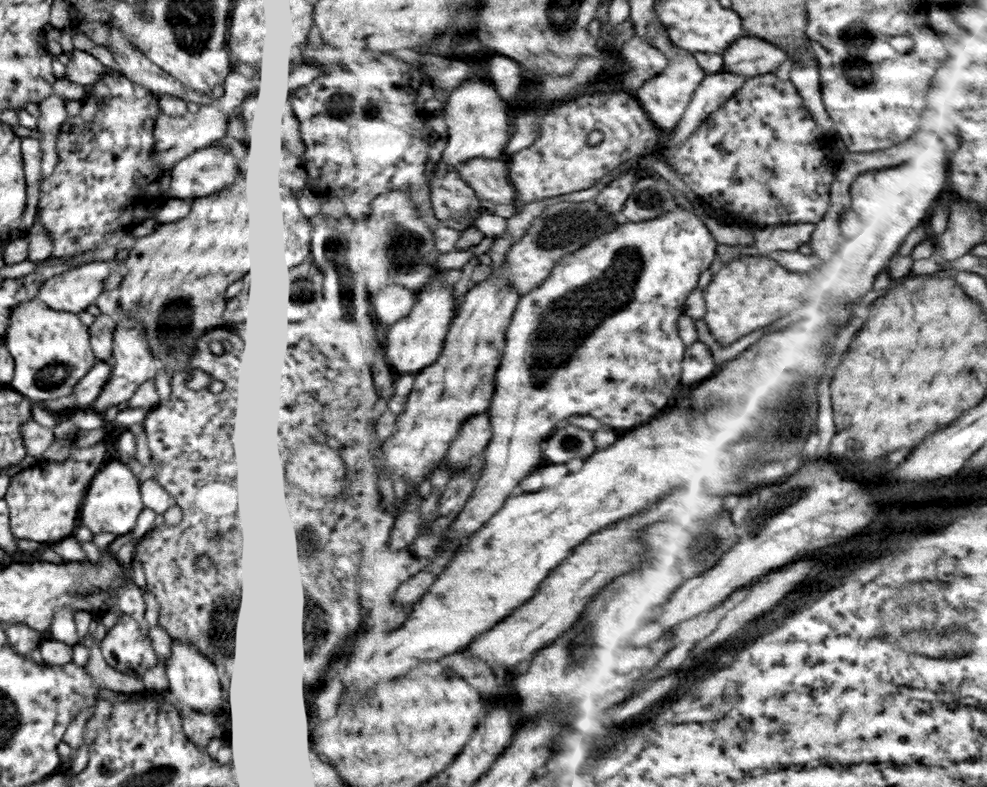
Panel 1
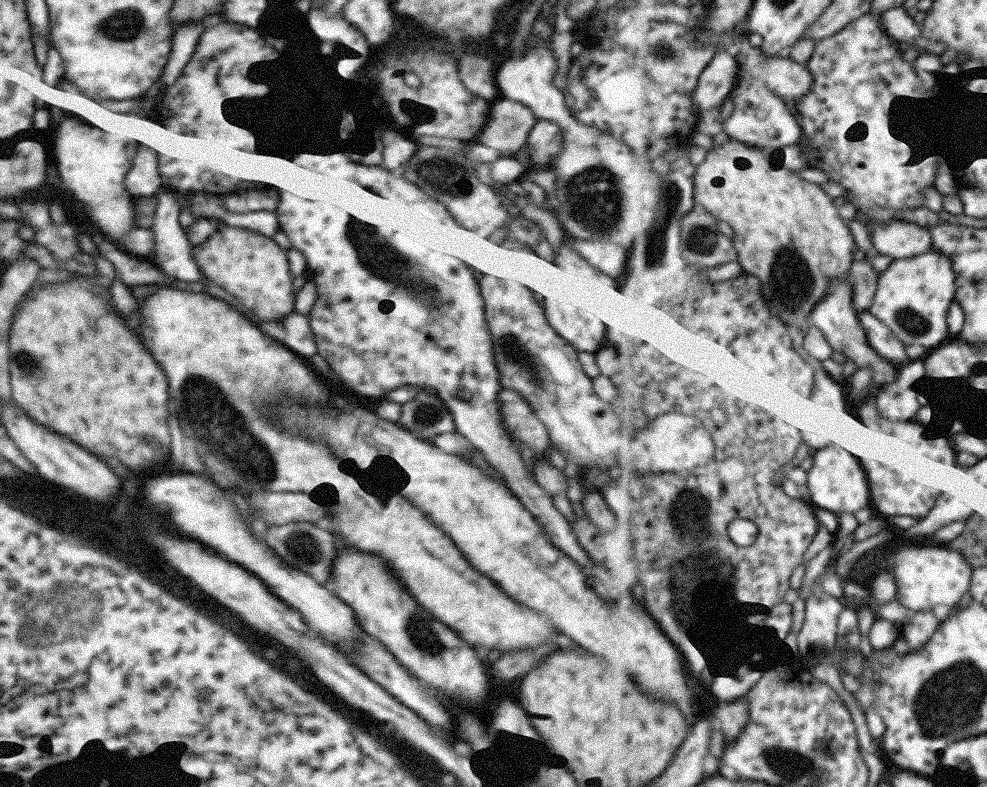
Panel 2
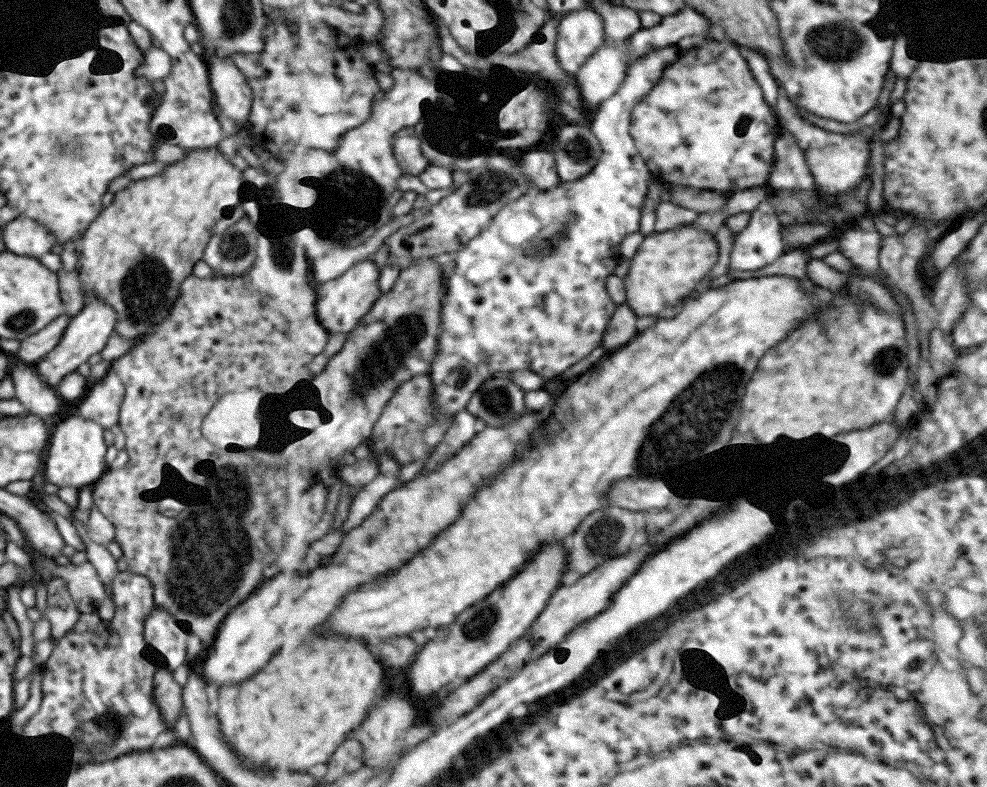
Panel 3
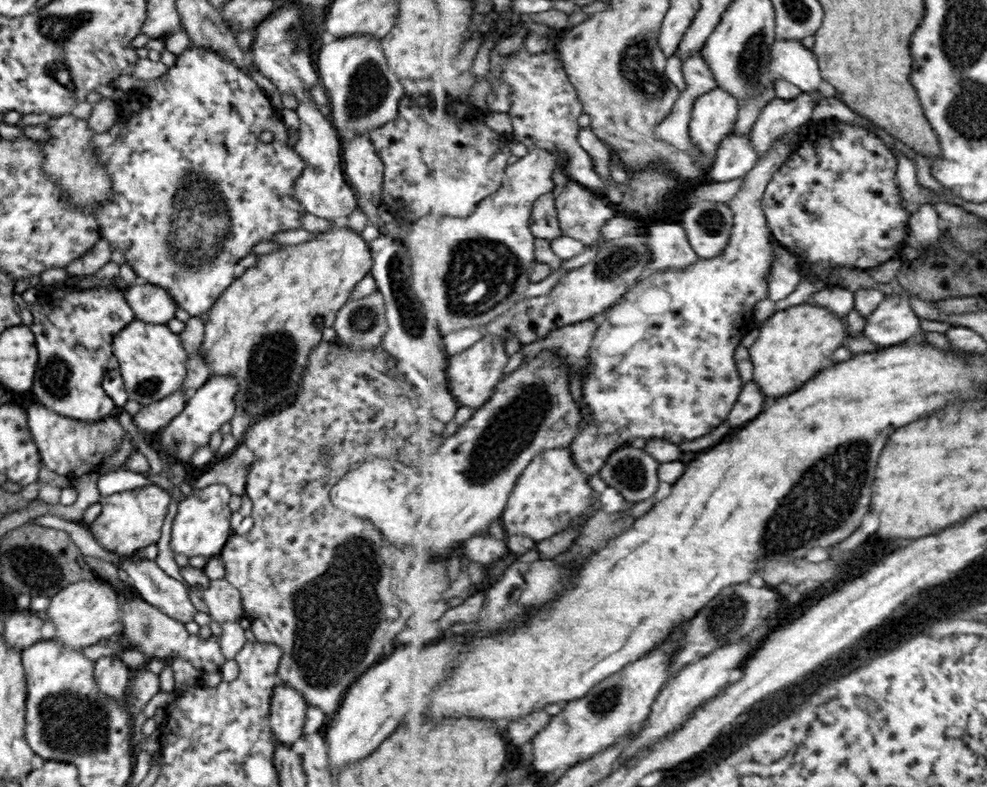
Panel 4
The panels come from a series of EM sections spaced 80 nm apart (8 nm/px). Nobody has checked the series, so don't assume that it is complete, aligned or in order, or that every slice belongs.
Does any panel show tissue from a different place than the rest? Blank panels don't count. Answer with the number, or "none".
none

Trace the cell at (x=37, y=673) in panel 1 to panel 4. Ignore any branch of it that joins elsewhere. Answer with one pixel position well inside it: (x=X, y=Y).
(x=68, y=720)

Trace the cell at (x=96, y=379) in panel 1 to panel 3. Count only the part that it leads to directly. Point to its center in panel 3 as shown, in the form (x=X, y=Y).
(x=32, y=349)

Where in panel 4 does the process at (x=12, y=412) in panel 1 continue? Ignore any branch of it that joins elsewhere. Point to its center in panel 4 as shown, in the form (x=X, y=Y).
(x=69, y=448)

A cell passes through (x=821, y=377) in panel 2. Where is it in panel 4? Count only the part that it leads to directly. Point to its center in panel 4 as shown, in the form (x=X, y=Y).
(x=231, y=472)

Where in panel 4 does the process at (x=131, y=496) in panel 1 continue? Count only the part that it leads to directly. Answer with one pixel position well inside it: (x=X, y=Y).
(x=200, y=528)

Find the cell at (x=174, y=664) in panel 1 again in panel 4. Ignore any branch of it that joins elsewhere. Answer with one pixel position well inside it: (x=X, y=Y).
(x=287, y=712)

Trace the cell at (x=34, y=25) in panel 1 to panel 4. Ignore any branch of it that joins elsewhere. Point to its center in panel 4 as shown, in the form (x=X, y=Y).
(x=47, y=62)

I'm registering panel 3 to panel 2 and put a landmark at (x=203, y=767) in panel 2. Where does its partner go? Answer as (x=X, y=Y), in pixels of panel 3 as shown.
(x=698, y=754)

